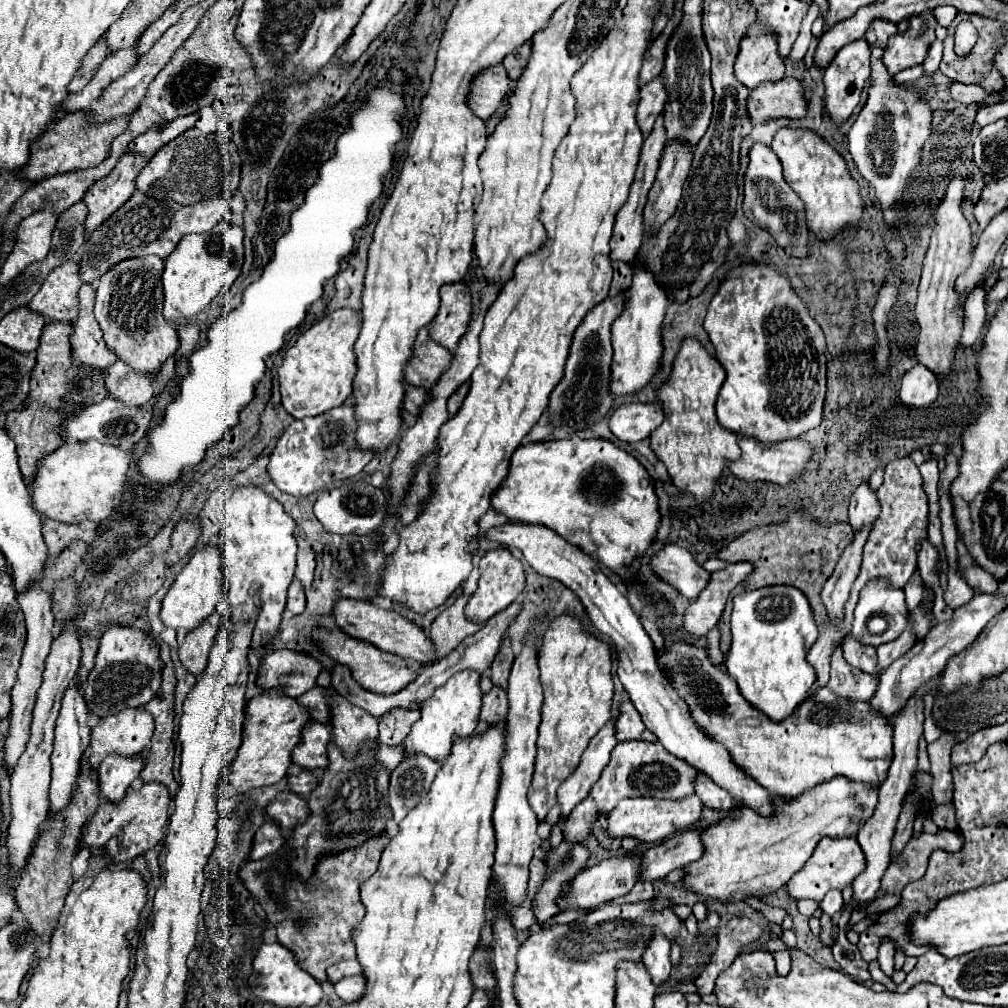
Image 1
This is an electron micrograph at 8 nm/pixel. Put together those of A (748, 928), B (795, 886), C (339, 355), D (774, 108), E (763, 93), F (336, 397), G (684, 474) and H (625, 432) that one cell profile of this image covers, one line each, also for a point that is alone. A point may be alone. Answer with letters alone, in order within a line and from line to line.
A
B
C F
D E
G
H

